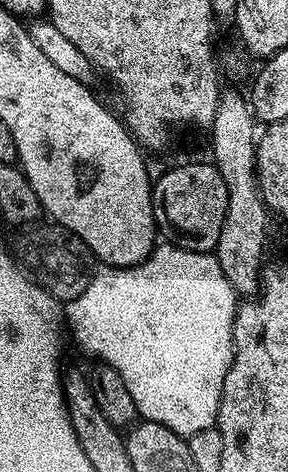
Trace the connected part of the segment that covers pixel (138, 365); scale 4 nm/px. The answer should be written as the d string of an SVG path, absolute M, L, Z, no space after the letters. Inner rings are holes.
M161 242L149 253L142 264L134 264L132 268L114 268L105 266L94 275L92 282L79 294L79 298L68 301L65 316L69 319L69 328L73 331L73 340L85 352L90 352L100 363L110 364L123 378L127 390L131 390L131 398L135 398L138 413L151 422L159 422L167 426L175 434L188 438L199 430L214 427L217 420L219 398L222 394L223 378L233 361L233 326L234 314L237 312L239 300L223 270L219 266L216 255L208 252L192 252L177 248L174 244Z

